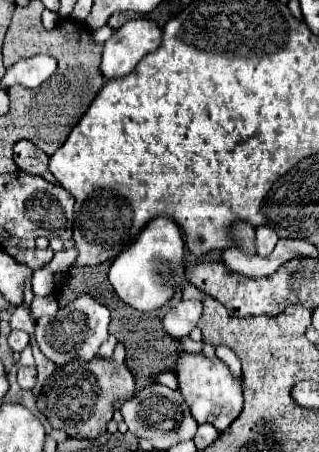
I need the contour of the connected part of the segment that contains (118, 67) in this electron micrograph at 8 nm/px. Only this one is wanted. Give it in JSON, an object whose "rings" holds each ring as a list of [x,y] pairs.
{"rings":[[[133,19],[119,27],[111,39],[103,43],[101,73],[105,79],[119,79],[133,71],[133,67],[147,53],[161,43],[161,29],[147,19]]]}

